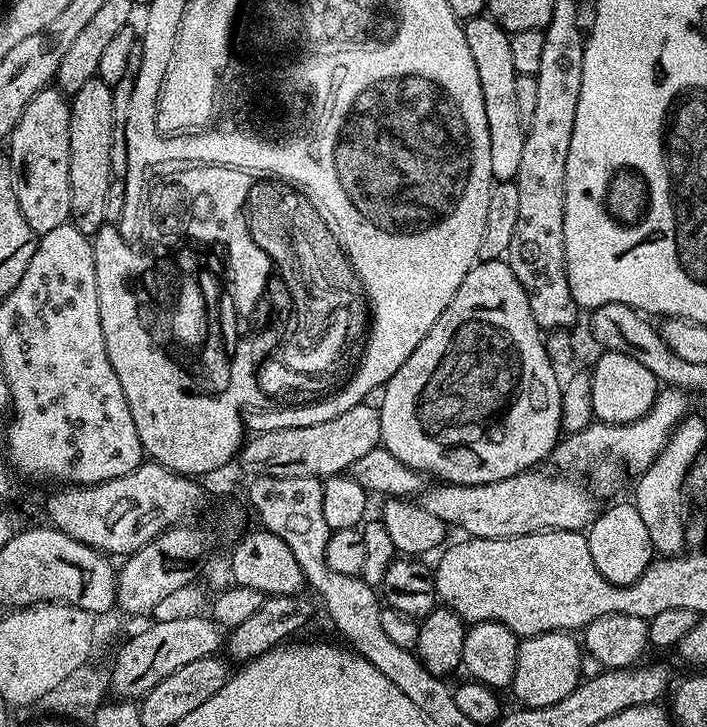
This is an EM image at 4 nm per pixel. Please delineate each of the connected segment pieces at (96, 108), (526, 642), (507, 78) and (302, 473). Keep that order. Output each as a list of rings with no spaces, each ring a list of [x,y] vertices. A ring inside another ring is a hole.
[[[99,78],[85,82],[82,90],[71,93],[70,103],[70,222],[86,237],[96,235],[98,229],[105,227],[105,203],[114,179],[110,170],[110,146],[114,134],[114,98],[112,85],[102,82]]]
[[[547,632],[521,639],[511,695],[516,695],[525,708],[546,707],[561,702],[562,698],[581,684],[581,651],[577,637],[566,632]]]
[[[487,14],[473,16],[472,19],[463,21],[463,26],[466,46],[470,46],[474,66],[478,66],[478,82],[482,86],[482,102],[486,106],[486,126],[490,130],[490,170],[493,181],[515,180],[518,165],[522,162],[522,146],[526,129],[522,126],[522,118],[518,118],[517,75],[514,70],[514,57],[510,55],[510,35]]]
[[[359,404],[338,414],[338,418],[330,418],[330,422],[318,422],[315,426],[298,426],[294,430],[274,430],[249,435],[238,453],[238,464],[241,464],[252,476],[281,476],[282,478],[338,476],[347,473],[354,466],[354,462],[358,462],[358,458],[365,456],[369,450],[381,447],[381,434],[380,411]]]

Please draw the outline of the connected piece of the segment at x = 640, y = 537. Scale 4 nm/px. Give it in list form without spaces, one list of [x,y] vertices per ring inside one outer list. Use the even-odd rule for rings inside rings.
[[[635,503],[616,504],[599,513],[586,529],[590,558],[594,558],[594,566],[612,584],[626,586],[633,584],[648,569],[654,559],[654,549],[650,542],[650,534],[642,523],[642,514],[638,514]]]

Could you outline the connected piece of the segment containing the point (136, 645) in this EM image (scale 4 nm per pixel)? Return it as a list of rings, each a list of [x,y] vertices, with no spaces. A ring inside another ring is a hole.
[[[197,614],[174,621],[156,620],[149,628],[142,629],[137,636],[130,637],[121,646],[116,661],[110,664],[111,691],[116,691],[120,698],[142,698],[147,692],[154,690],[158,682],[170,678],[174,670],[182,670],[182,666],[198,658],[215,656],[221,648],[222,629],[207,615]]]

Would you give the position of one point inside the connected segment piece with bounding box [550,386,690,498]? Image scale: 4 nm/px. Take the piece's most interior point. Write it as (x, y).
(607, 453)

